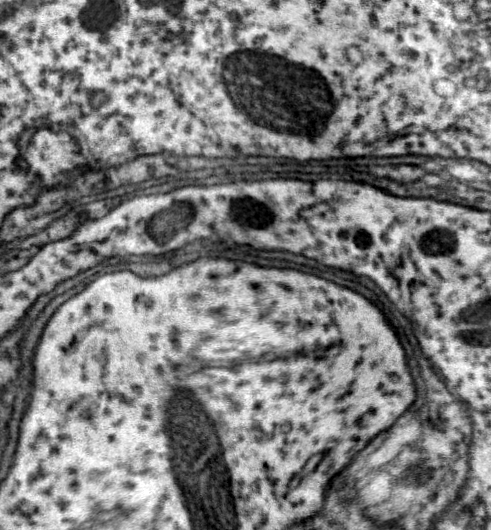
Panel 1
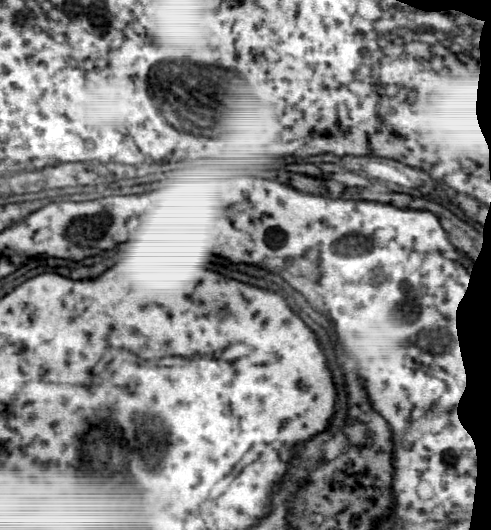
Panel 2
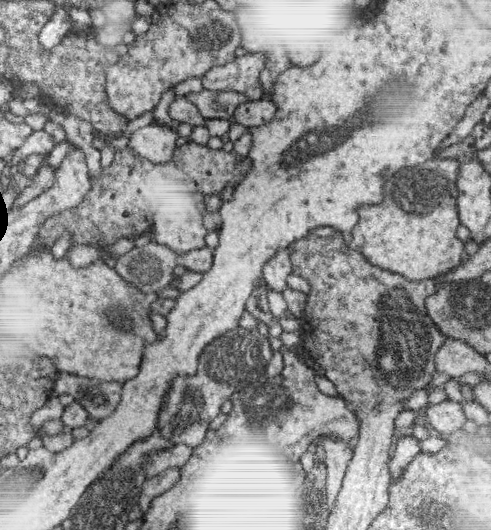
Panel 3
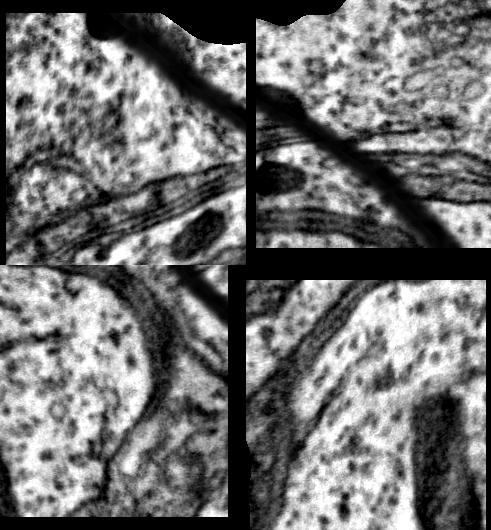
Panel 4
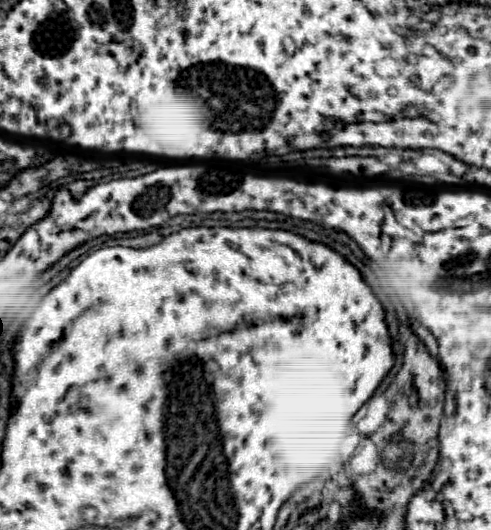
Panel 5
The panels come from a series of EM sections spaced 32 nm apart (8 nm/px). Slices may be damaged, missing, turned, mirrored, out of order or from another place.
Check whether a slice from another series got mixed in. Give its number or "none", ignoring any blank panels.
3

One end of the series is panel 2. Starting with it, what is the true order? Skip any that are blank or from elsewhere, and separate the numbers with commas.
2, 1, 5, 4

